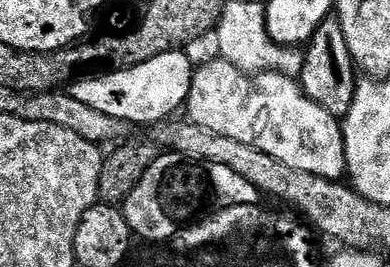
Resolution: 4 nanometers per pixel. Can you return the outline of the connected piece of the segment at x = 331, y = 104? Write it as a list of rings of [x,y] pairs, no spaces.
[[[326,18],[317,25],[317,33],[304,49],[305,61],[299,83],[305,95],[311,97],[323,110],[332,116],[343,118],[351,110],[351,102],[357,93],[359,68],[355,63],[355,52],[349,49],[346,29],[336,18]]]

